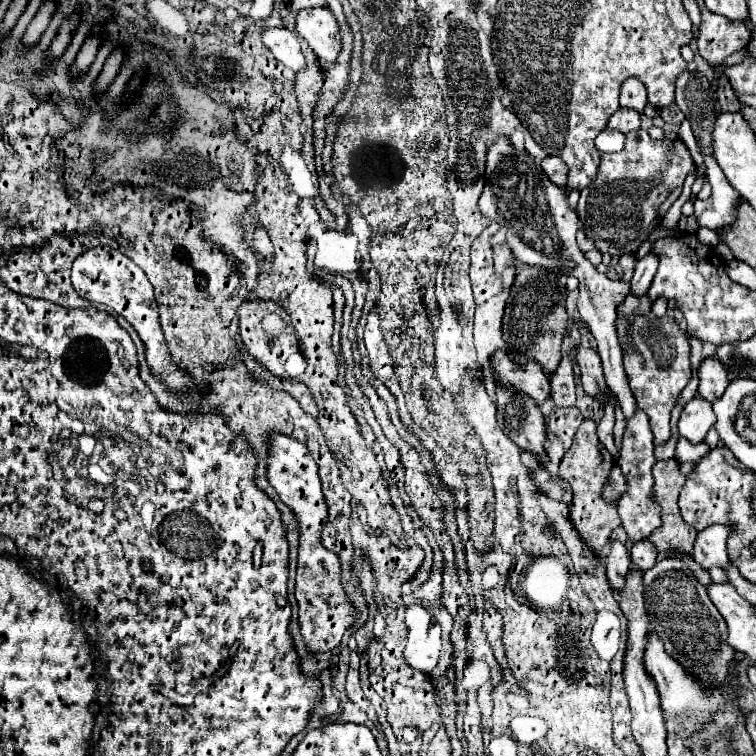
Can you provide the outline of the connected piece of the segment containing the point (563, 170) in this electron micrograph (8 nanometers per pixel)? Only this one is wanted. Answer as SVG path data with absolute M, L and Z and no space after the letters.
M547 156L545 160L541 160L541 168L547 172L547 176L553 184L557 184L557 186L567 184L567 166L559 156Z

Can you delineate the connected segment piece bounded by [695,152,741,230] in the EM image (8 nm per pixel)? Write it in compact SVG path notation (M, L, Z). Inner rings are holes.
M703 152L701 156L707 166L706 179L709 180L713 192L707 200L695 200L695 218L699 226L719 230L725 228L727 224L733 224L733 220L737 218L741 196L729 184L715 158Z

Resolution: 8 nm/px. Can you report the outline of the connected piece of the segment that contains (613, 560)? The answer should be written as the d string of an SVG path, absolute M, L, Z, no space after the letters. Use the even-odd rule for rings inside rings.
M609 542L607 552L607 580L611 588L621 590L625 586L625 576L631 570L631 558L621 542Z

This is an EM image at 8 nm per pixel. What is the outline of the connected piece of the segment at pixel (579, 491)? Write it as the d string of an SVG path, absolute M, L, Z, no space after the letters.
M583 420L571 448L565 452L561 464L559 464L559 476L571 486L573 500L567 504L569 508L569 520L573 522L581 542L595 554L601 556L601 550L609 542L609 534L621 524L621 518L617 514L617 508L607 504L601 498L601 488L607 482L609 470L613 468L613 456L607 452L607 448L597 438L597 422L595 420Z

